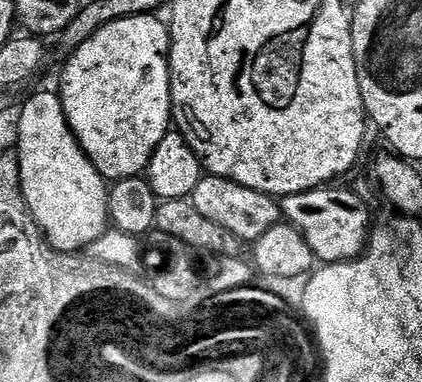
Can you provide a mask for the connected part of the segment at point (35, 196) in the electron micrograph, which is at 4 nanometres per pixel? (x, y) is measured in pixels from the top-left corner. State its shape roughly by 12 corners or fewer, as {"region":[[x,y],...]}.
{"region":[[62,100],[23,102],[16,152],[29,214],[56,251],[108,228],[107,180]]}

